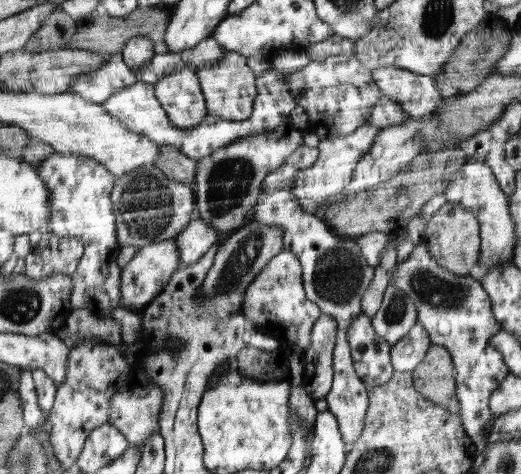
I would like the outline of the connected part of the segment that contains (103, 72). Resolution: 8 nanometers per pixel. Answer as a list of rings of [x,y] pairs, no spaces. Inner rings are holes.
[[[121,53],[108,55],[108,58],[107,64],[81,74],[68,92],[78,93],[90,102],[102,104],[112,93],[137,81]]]

